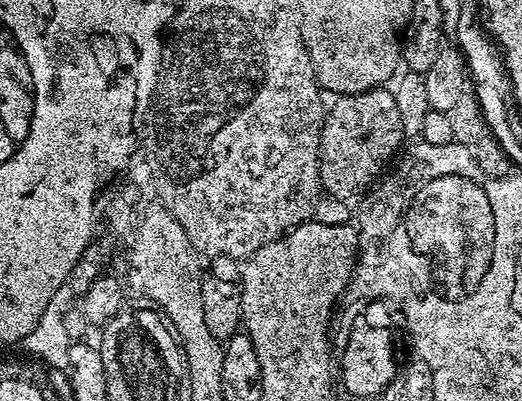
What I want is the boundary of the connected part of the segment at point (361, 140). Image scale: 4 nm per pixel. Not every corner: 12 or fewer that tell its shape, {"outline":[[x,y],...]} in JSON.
{"outline":[[390,89],[326,111],[319,185],[351,200],[405,137]]}

